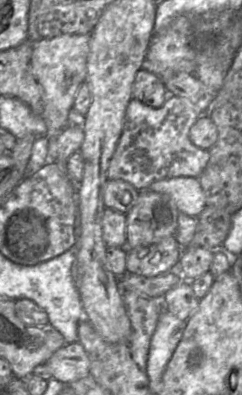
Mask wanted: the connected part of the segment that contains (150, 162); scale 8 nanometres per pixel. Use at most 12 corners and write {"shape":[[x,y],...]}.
{"shape":[[168,95],[131,99],[107,179],[142,190],[198,178],[210,157],[189,130],[200,116]]}

